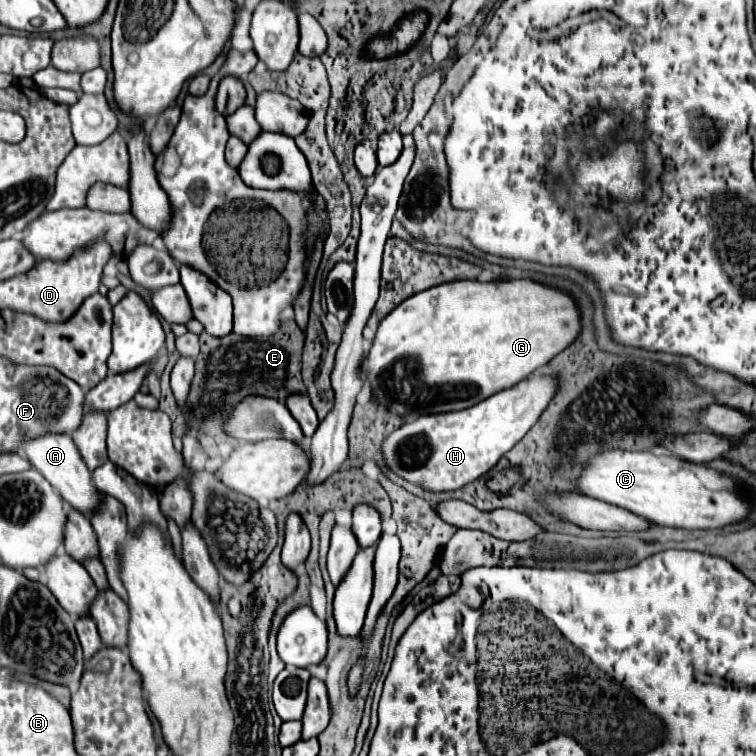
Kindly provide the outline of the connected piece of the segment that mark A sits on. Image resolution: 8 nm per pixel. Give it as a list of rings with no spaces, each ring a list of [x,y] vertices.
[[[46,433],[42,437],[34,437],[30,441],[24,441],[20,447],[20,453],[32,463],[36,471],[40,471],[50,485],[62,495],[66,503],[70,503],[74,509],[82,511],[84,515],[92,513],[98,505],[98,489],[92,485],[90,471],[86,463],[82,461],[72,437],[68,433]]]

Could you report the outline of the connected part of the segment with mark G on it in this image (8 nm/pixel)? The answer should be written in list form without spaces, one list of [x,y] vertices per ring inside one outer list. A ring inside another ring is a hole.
[[[520,279],[520,281],[504,281],[502,283],[480,283],[480,281],[454,281],[454,283],[442,283],[442,285],[436,285],[436,287],[430,287],[426,291],[420,291],[418,295],[412,295],[410,299],[402,301],[398,307],[394,307],[378,325],[378,331],[376,331],[376,337],[372,341],[372,347],[364,353],[364,361],[362,361],[362,375],[366,377],[366,381],[370,383],[372,387],[372,397],[380,403],[382,399],[386,401],[396,401],[396,403],[402,403],[408,411],[412,413],[418,413],[418,415],[436,415],[436,413],[448,413],[448,411],[460,411],[460,409],[466,409],[466,407],[472,407],[476,403],[480,403],[482,399],[488,399],[490,395],[498,393],[498,391],[504,391],[512,385],[516,385],[518,381],[522,381],[524,377],[528,377],[530,373],[534,373],[538,367],[544,367],[554,355],[558,355],[562,349],[566,349],[578,335],[580,331],[580,317],[578,317],[578,311],[576,311],[576,305],[572,301],[572,297],[568,297],[566,293],[562,291],[556,291],[556,289],[550,289],[550,287],[544,287],[544,285],[538,285],[534,281],[526,281],[526,279]],[[408,365],[414,365],[410,369],[410,375],[414,373],[414,379],[416,379],[416,385],[414,385],[414,391],[410,391],[408,395]]]

